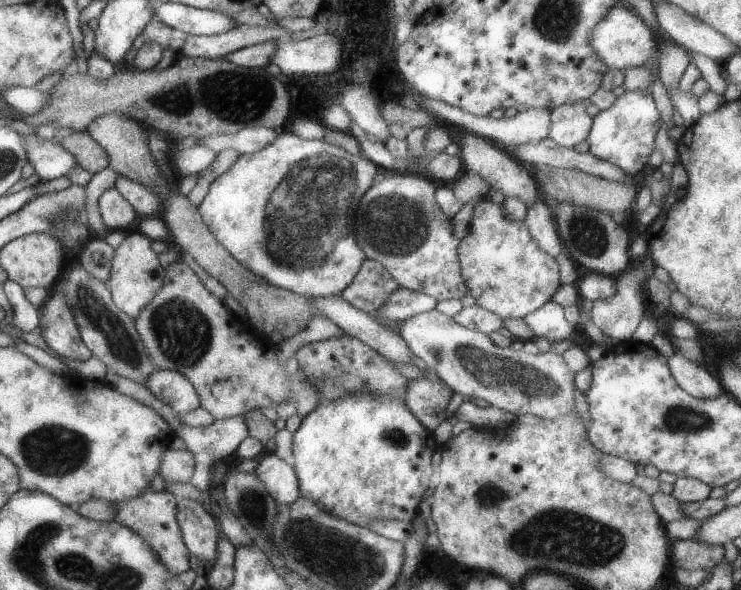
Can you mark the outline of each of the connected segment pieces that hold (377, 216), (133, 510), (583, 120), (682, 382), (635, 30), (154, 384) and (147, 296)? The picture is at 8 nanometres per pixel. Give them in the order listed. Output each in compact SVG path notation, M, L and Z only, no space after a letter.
M387 173L384 179L372 184L362 194L363 198L359 200L359 206L355 208L351 220L351 236L365 255L365 259L381 264L399 287L425 293L436 301L459 299L468 294L457 260L459 240L451 234L451 220L443 216L435 203L433 193L436 187L437 184L427 176Z
M150 488L138 497L113 503L116 510L114 520L139 534L157 553L161 564L173 574L184 573L193 564L176 521L176 503L177 498L171 493L152 492Z
M565 103L550 112L548 137L559 146L572 148L586 140L592 119L585 111L586 104Z
M678 352L667 359L667 366L677 386L693 398L715 398L725 391L716 375Z
M615 5L609 9L603 20L598 21L592 28L590 45L610 69L623 70L629 67L640 67L645 65L646 61L656 58L658 54L657 39L656 34L653 34L637 12Z
M157 369L144 378L142 385L179 415L200 406L191 383L178 372Z
M126 232L124 240L114 250L110 273L105 283L114 305L135 320L141 308L161 290L164 274L164 268L159 264L157 255L151 250L150 240L144 234Z

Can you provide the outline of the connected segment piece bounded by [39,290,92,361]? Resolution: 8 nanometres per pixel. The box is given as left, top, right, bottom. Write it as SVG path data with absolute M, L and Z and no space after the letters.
M50 290L50 295L39 310L44 324L41 337L51 350L71 360L84 361L92 356L81 340L74 316L70 314L61 292Z

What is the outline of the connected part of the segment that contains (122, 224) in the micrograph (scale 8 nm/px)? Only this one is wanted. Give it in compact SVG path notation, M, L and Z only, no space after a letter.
M113 186L104 190L96 199L102 224L114 231L126 232L135 222L136 212Z

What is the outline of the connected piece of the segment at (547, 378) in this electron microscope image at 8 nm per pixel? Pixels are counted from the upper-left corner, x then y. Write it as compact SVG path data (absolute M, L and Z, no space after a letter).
M436 308L403 319L398 324L398 335L407 343L409 350L421 358L426 366L452 392L458 392L464 398L481 398L492 407L518 415L533 414L538 419L556 419L561 415L574 412L574 372L569 370L562 355L547 351L535 355L525 351L514 351L509 347L493 344L489 336L461 326L454 318L439 312Z

